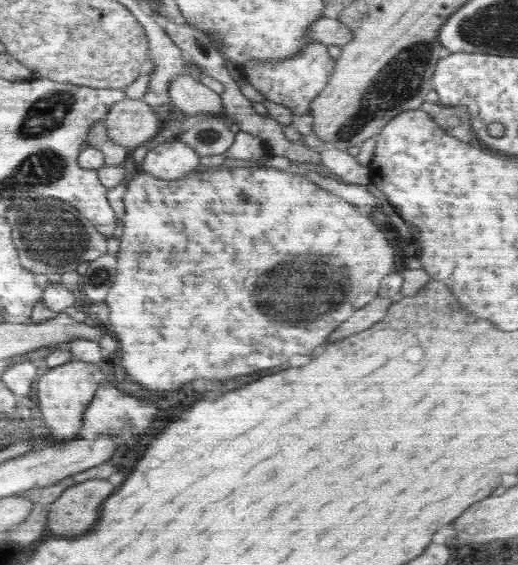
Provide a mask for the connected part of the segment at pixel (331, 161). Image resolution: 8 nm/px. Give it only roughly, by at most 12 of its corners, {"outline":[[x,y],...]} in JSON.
{"outline":[[332,147],[319,149],[323,165],[342,182],[369,184],[368,167]]}

